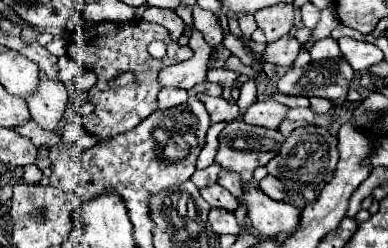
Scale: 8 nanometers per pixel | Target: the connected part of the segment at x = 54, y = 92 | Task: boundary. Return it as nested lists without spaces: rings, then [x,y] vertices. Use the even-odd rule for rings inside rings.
[[[42,78],[40,92],[34,98],[28,98],[30,118],[48,132],[58,132],[58,124],[68,106],[68,92],[64,84],[54,82],[50,78]]]

